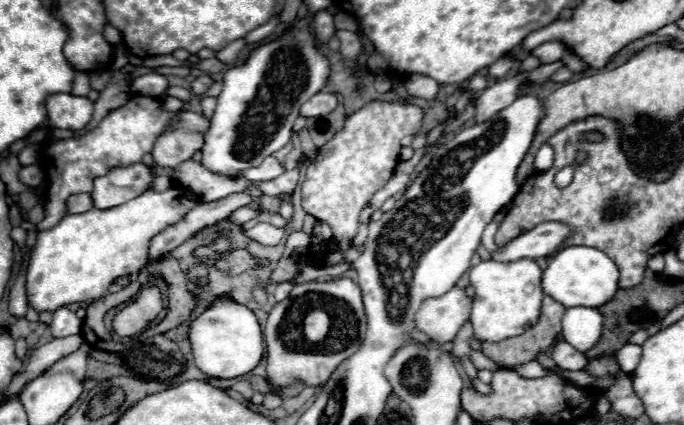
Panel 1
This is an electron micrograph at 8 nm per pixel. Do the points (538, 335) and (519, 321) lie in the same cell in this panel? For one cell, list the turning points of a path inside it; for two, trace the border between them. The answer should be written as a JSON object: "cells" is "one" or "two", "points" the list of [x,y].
{"cells":"two","points":[[482,344],[483,342],[497,343],[510,337],[516,337],[516,335],[522,335],[530,327],[536,325],[540,318],[542,301],[545,295]]}

